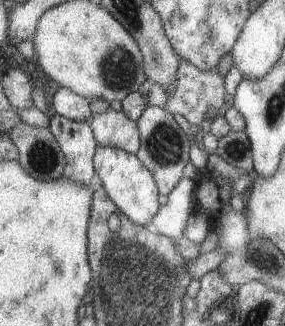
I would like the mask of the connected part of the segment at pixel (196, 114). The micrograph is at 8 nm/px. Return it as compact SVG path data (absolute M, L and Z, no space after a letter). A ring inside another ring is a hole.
M181 60L175 93L166 100L162 109L183 116L194 130L201 129L206 123L203 114L223 105L223 91L223 77L217 72L217 67L203 72Z

